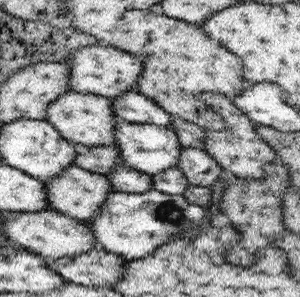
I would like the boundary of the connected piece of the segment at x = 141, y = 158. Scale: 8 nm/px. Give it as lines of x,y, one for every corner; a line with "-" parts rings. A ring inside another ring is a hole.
125,120
116,123
115,148
119,148
119,158
123,164
144,172
145,174
159,174
180,164
181,144
176,132
169,127
155,124
133,124

